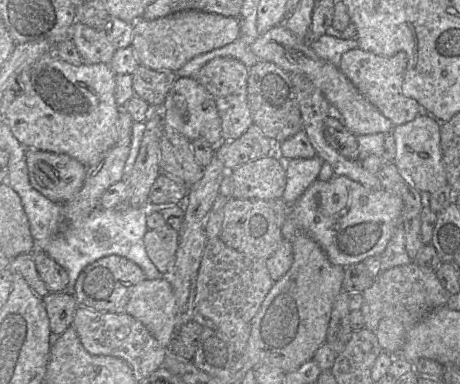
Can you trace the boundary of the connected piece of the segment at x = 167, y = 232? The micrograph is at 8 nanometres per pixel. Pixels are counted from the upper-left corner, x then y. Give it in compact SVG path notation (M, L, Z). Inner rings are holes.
M168 224L148 230L144 235L147 254L162 274L168 273L175 265L179 238L179 230Z

